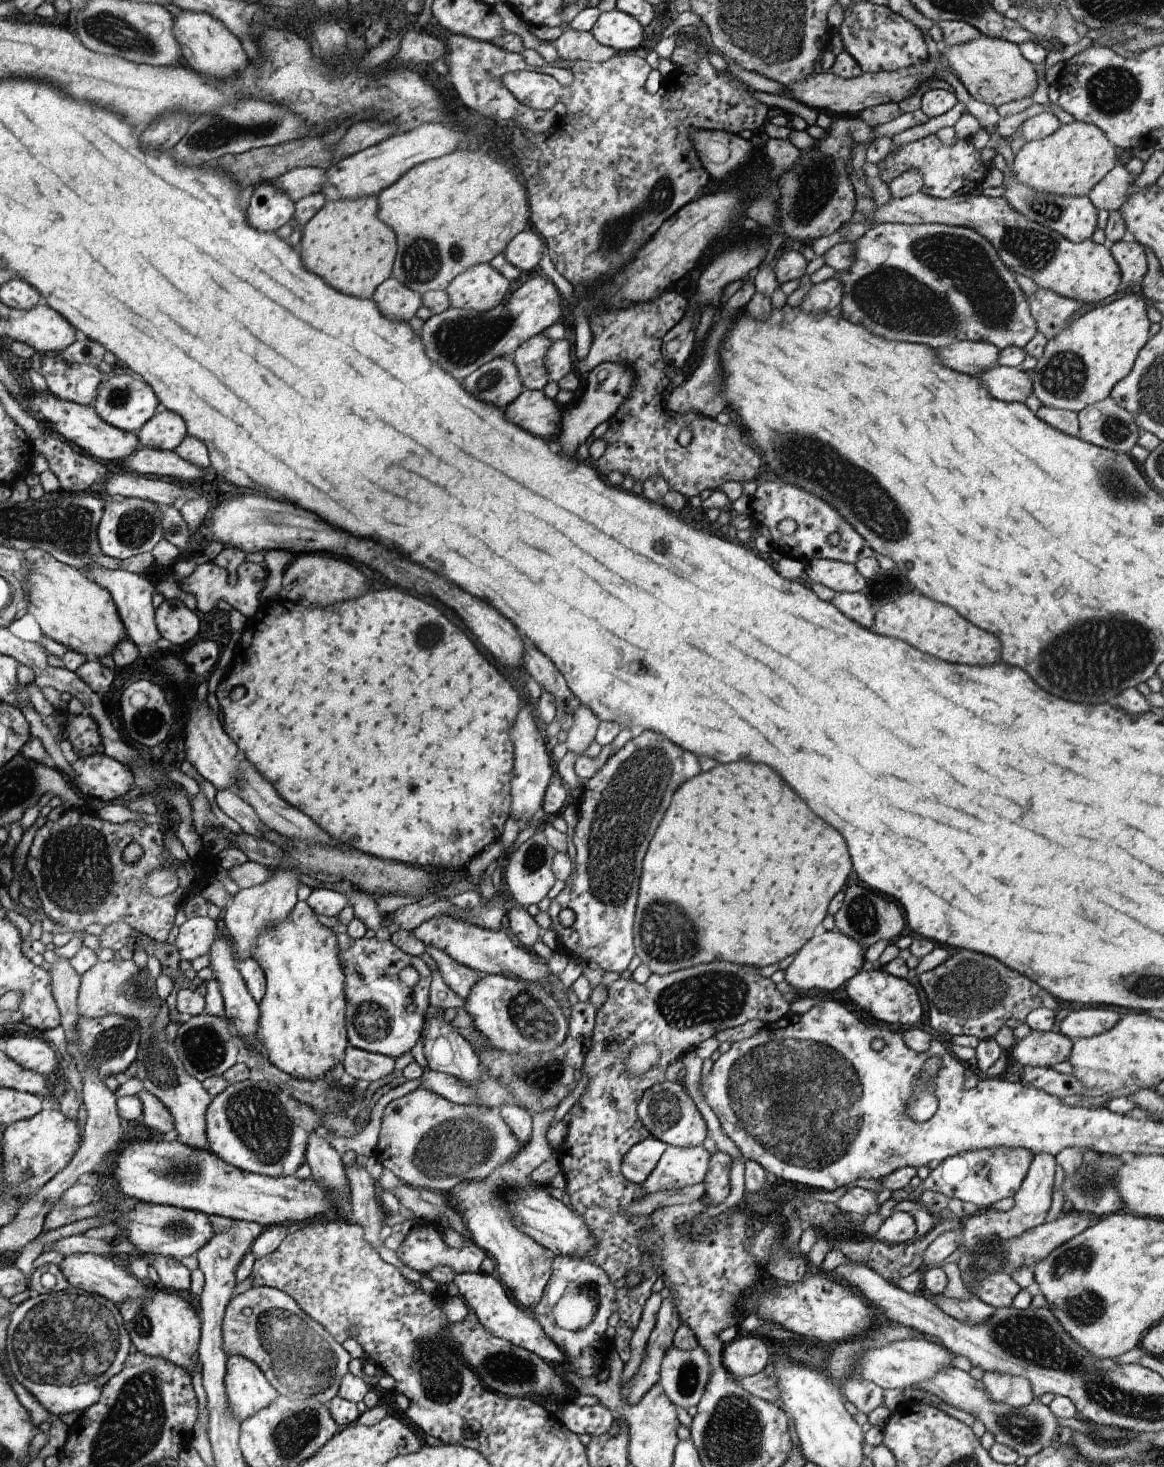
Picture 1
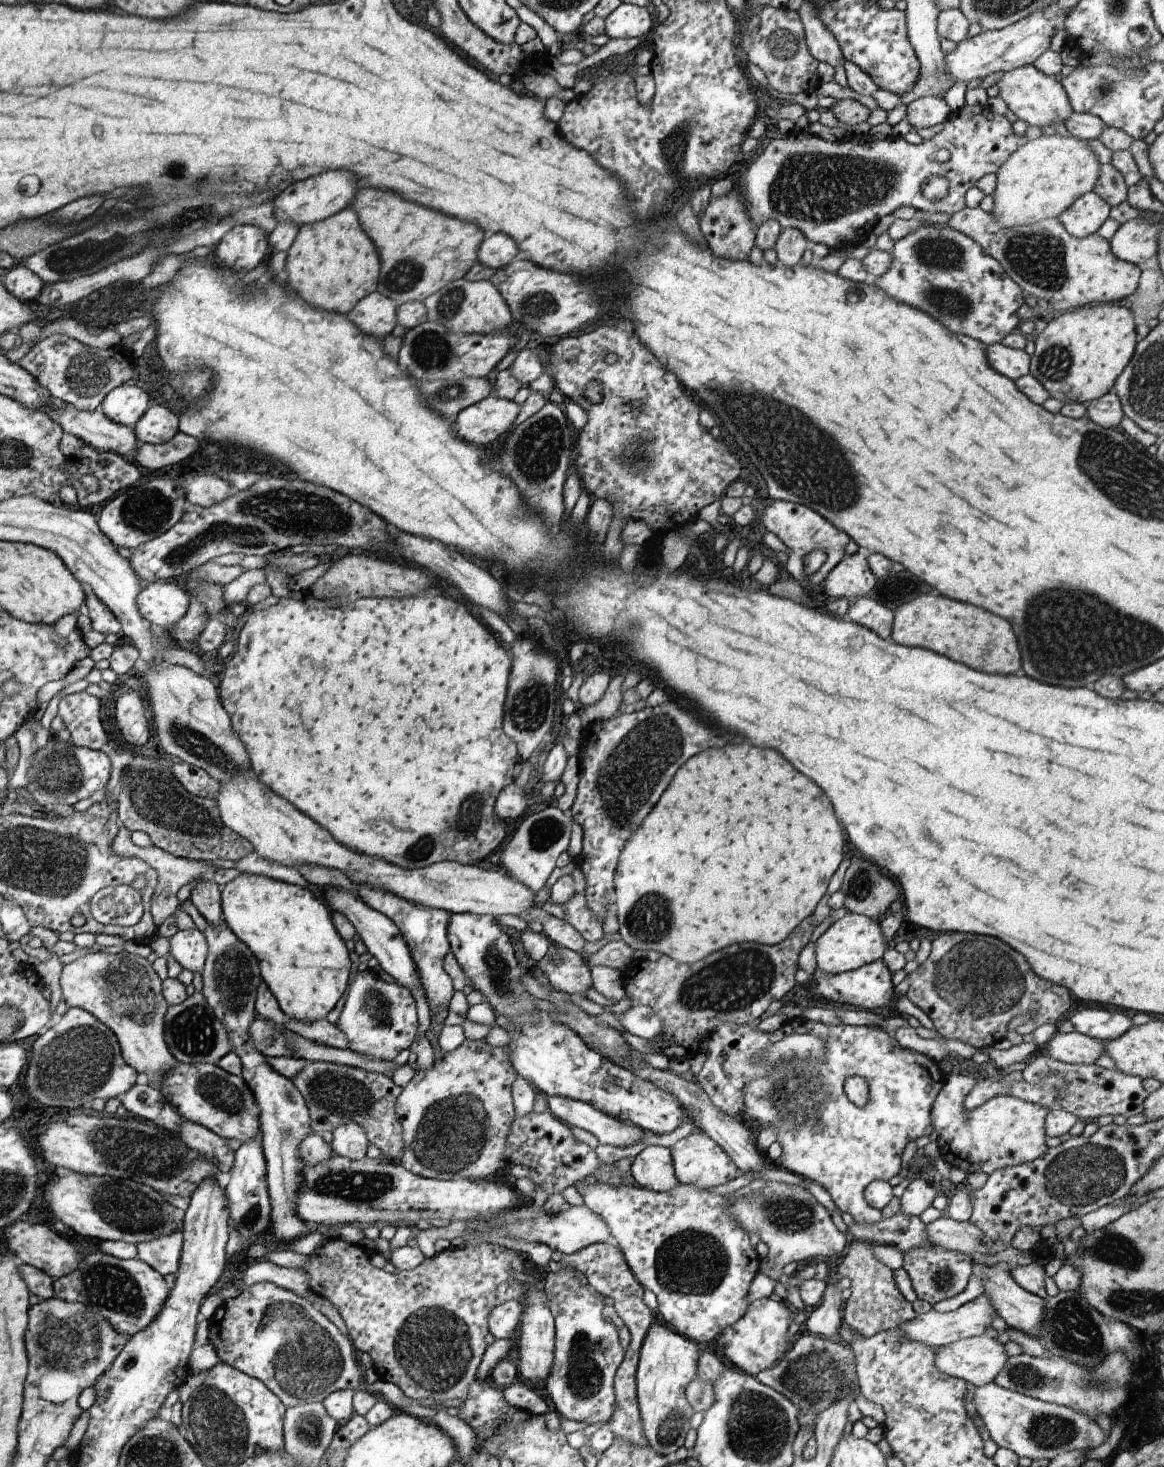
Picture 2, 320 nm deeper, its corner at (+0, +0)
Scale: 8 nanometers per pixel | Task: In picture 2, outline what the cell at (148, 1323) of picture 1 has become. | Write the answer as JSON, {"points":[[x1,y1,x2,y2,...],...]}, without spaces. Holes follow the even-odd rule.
{"points":[[98,1249,82,1257,73,1271,57,1278,53,1289,59,1299,82,1303,88,1310,103,1316,120,1333,132,1336,158,1318,171,1294,162,1275,138,1257,120,1259]]}

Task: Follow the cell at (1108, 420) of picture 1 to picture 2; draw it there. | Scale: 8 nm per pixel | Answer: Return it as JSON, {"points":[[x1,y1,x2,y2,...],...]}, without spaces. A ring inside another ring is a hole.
{"points":[[1112,390,1100,398,1091,400,1087,404,1086,416,1093,423,1107,429,1119,429,1120,421,1124,417,1118,395]]}

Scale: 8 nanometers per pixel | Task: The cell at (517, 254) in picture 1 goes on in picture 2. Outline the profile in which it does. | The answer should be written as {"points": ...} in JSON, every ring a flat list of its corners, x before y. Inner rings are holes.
{"points":[[492,234,492,238,486,238,484,244,479,246,477,262,486,268,496,270,510,264,516,254,518,254,518,248,512,242,512,238,504,234]]}

